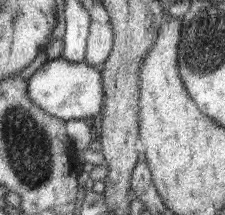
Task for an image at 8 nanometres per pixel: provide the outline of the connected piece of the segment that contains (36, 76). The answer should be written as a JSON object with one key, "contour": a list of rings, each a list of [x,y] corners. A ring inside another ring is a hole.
{"contour":[[[62,57],[41,65],[28,80],[28,89],[31,100],[40,109],[64,121],[85,120],[99,115],[106,99],[101,67],[91,66],[85,61],[69,62]]]}

